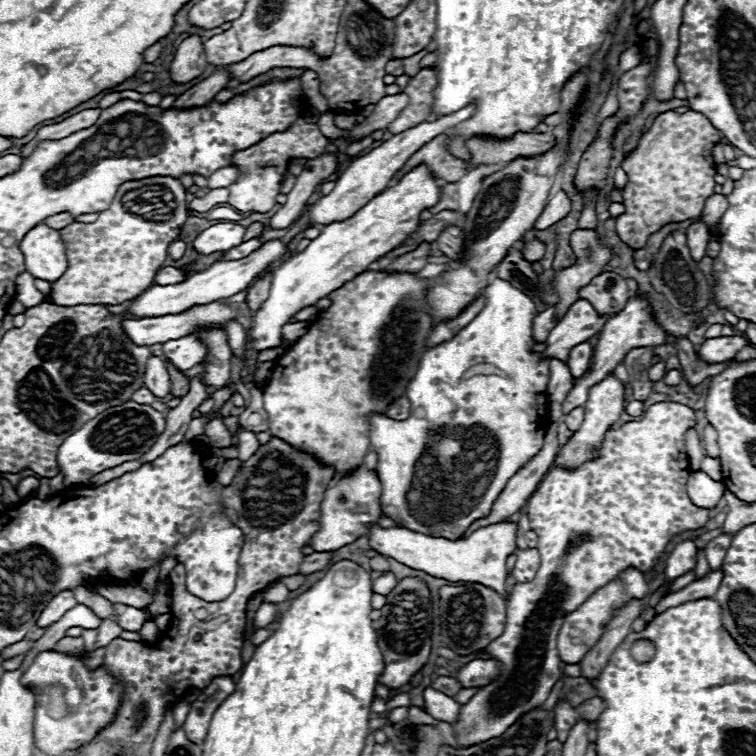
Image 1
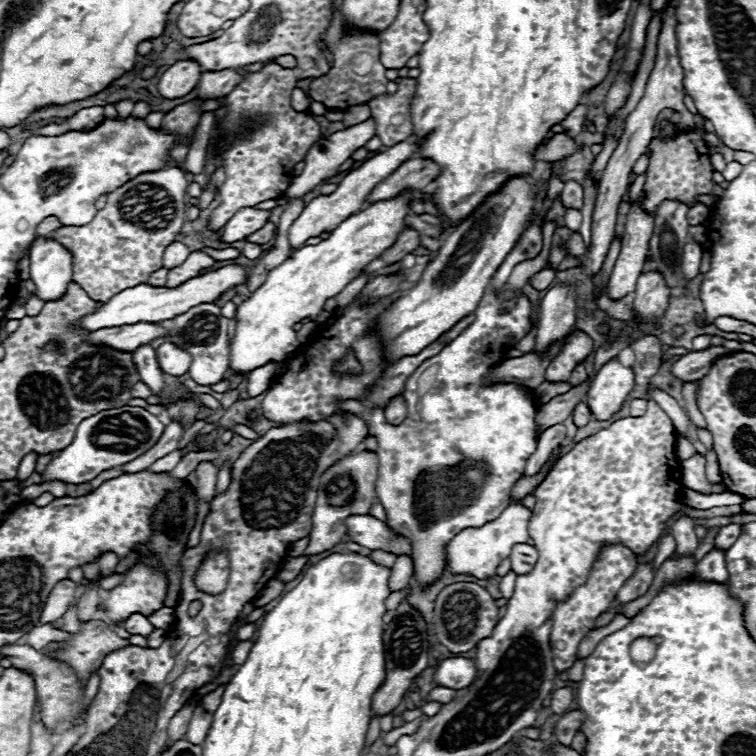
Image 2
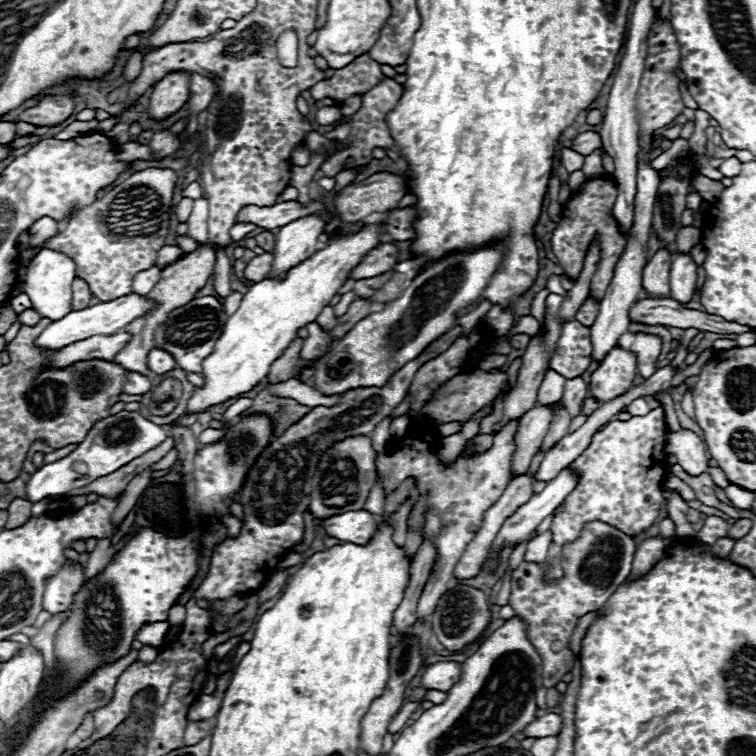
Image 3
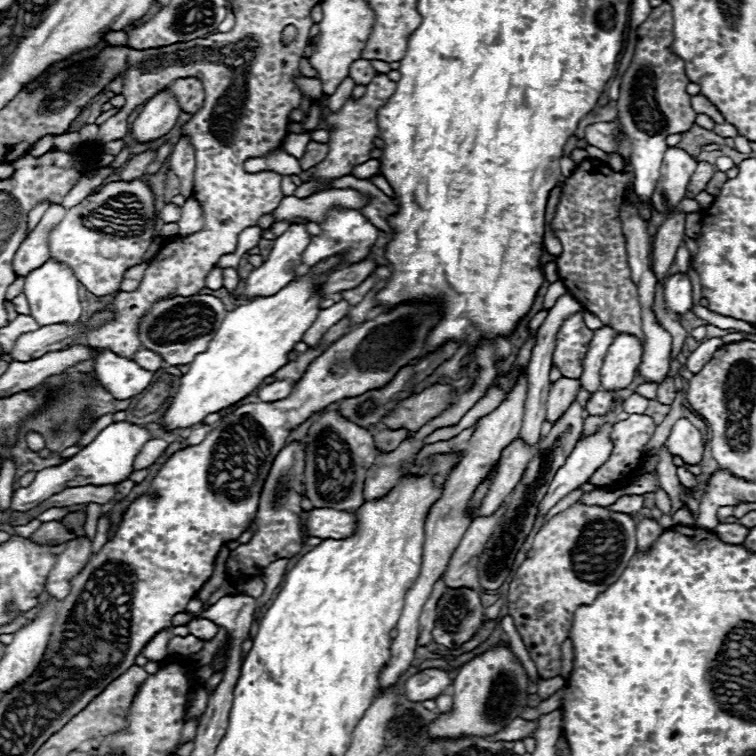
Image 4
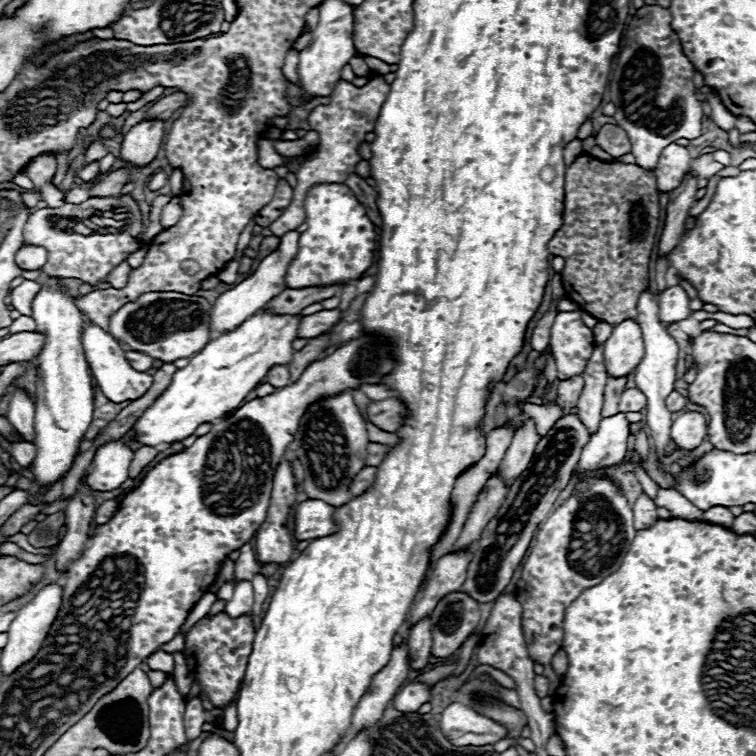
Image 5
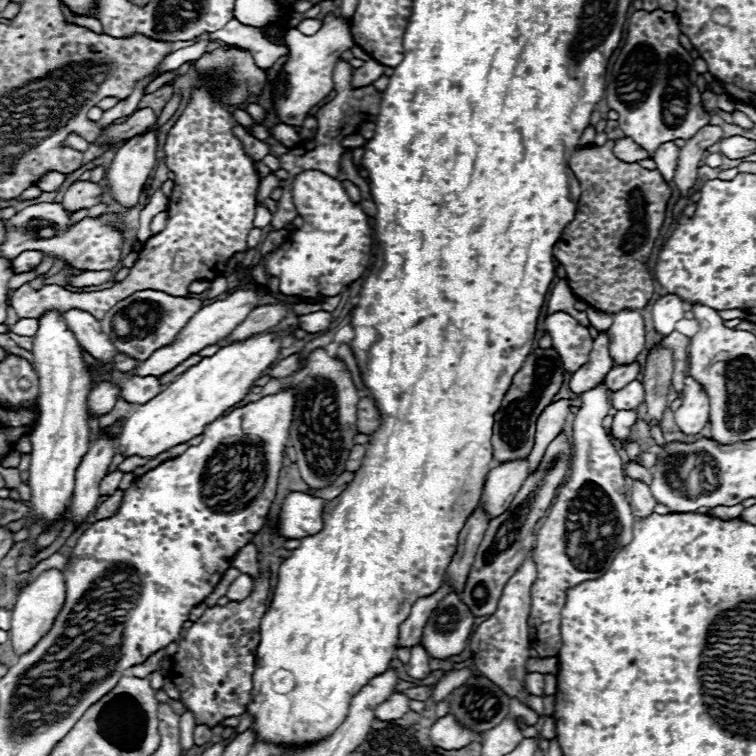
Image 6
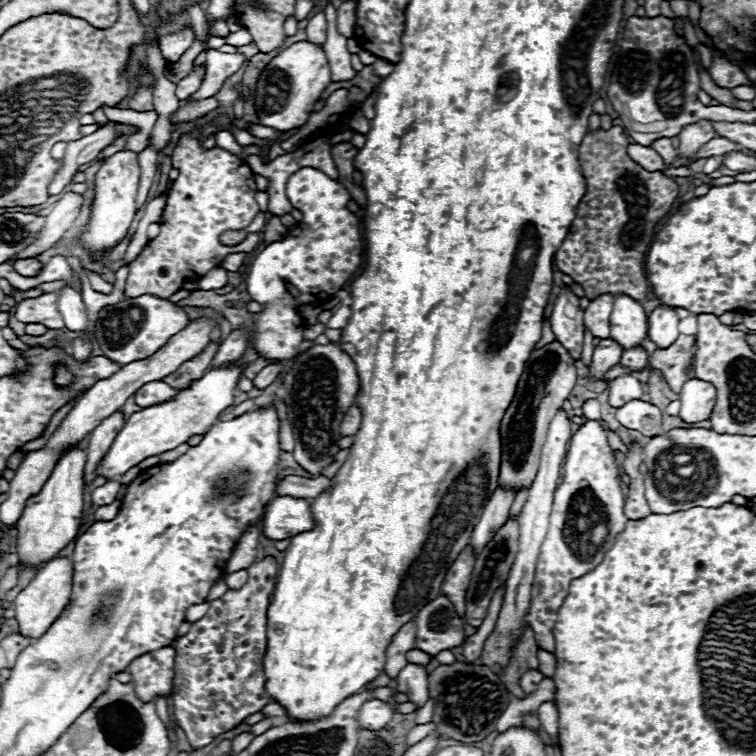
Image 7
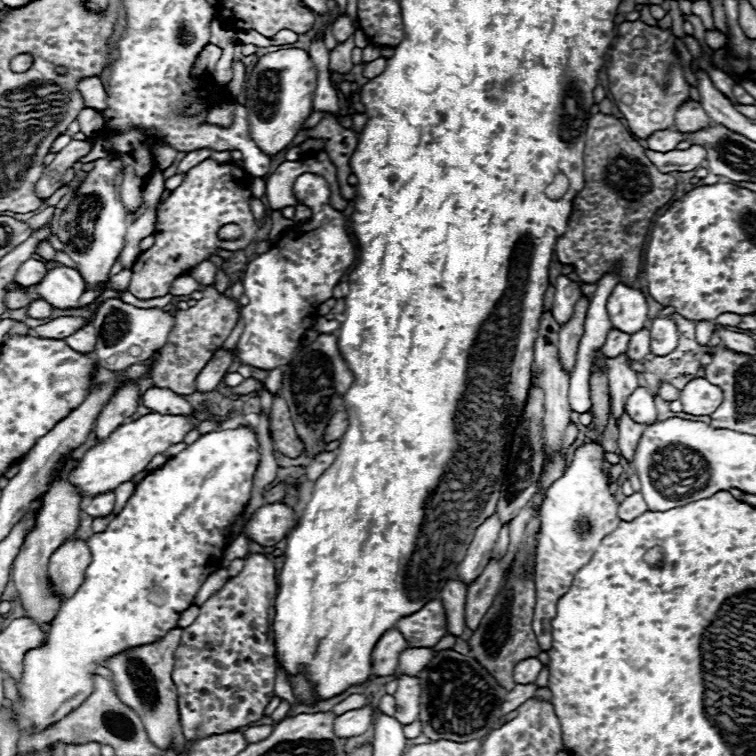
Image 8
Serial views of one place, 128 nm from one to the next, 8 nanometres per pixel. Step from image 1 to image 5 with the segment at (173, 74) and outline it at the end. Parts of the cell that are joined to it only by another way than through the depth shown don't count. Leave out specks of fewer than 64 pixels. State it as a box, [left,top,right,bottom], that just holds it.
[120,120,164,168]

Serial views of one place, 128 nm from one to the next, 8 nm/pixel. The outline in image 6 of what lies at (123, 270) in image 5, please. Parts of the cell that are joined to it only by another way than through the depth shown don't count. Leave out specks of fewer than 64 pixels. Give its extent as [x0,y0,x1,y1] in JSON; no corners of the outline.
[68,270,110,288]

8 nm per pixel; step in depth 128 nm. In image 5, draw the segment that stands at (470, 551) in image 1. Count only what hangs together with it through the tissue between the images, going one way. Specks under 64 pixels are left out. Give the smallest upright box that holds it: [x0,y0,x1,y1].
[294,412,630,540]

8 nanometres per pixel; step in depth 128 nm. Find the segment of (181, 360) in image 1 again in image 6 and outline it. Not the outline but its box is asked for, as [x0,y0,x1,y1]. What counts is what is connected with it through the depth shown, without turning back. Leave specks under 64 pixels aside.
[114,354,140,372]

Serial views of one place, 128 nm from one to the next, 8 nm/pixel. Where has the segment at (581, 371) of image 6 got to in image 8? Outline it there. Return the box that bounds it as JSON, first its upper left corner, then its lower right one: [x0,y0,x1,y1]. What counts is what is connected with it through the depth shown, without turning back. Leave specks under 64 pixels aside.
[602,328,630,358]

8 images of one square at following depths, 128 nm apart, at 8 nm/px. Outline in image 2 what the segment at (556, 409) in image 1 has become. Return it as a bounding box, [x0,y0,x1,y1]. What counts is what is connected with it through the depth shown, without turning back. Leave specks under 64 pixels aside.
[546,330,594,382]

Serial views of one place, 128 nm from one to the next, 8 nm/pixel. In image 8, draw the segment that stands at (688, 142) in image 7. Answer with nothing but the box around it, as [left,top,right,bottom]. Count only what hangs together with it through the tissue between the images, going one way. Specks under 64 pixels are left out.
[674,100,708,132]

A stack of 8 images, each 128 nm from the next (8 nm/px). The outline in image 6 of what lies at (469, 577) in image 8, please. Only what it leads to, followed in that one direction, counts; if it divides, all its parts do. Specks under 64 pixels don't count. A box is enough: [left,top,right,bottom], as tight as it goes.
[484,460,528,520]

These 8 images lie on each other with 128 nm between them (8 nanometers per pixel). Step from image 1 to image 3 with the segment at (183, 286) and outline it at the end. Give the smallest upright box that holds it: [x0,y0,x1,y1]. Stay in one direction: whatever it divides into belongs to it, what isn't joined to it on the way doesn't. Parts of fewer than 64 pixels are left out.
[34,294,152,350]

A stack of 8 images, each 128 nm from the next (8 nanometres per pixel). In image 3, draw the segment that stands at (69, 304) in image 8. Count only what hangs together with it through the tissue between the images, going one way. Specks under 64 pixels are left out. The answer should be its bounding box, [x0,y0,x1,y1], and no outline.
[124,370,152,394]

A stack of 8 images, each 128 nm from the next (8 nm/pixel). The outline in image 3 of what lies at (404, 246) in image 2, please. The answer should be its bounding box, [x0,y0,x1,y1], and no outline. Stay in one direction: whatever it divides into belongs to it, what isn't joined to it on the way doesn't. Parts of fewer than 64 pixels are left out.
[348,244,400,280]

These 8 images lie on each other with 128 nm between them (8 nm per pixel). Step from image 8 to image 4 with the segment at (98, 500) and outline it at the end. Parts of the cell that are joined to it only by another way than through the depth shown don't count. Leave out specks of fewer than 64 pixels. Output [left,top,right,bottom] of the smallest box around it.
[12,422,150,512]

